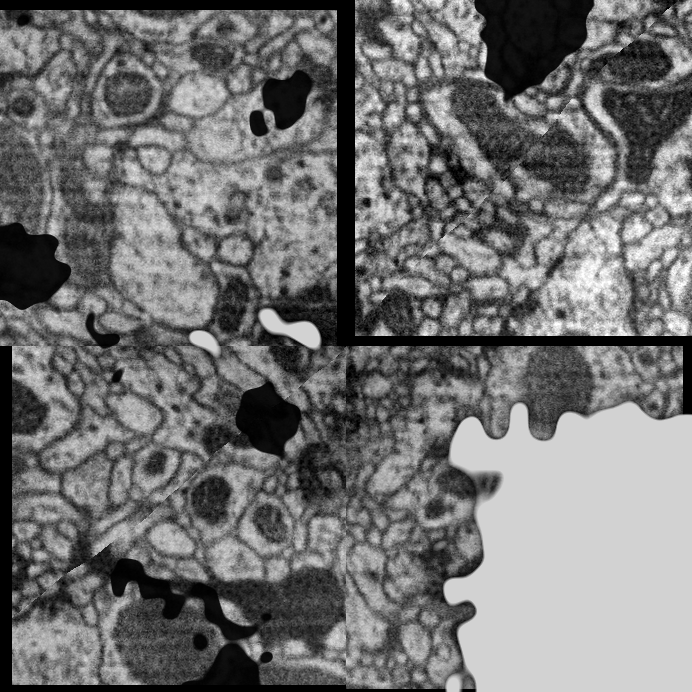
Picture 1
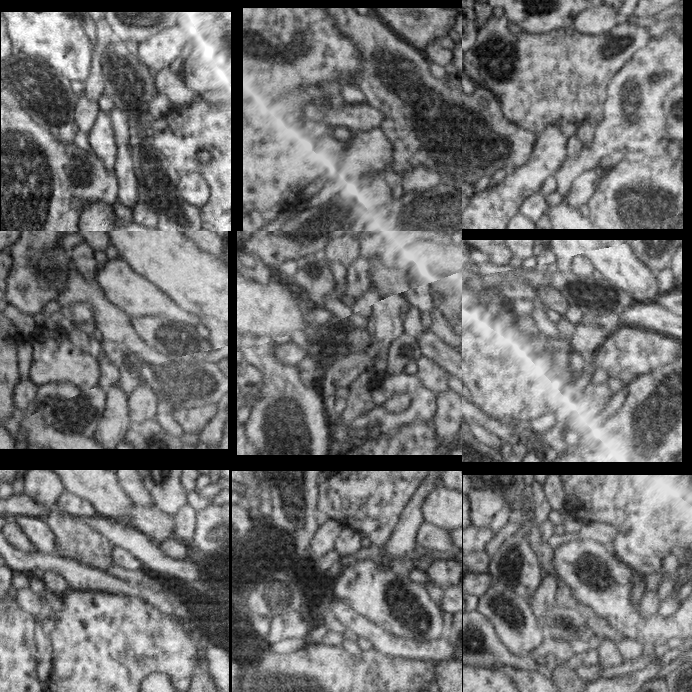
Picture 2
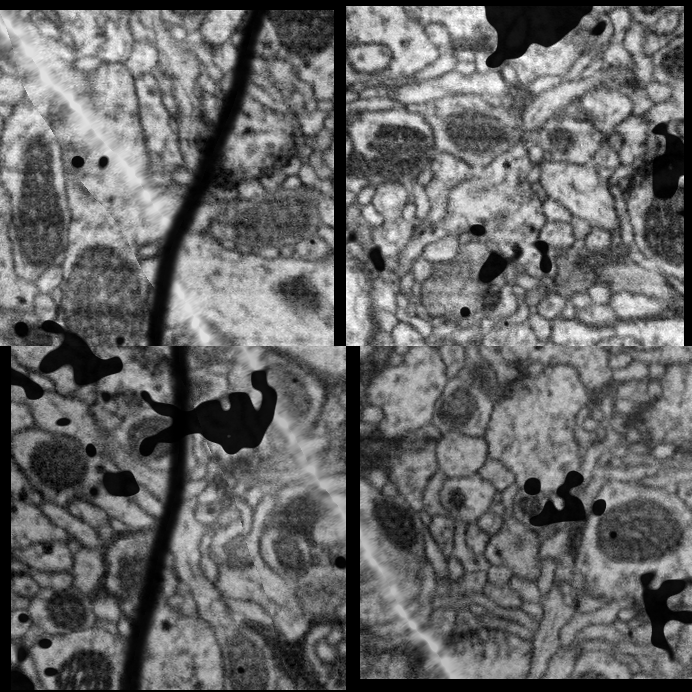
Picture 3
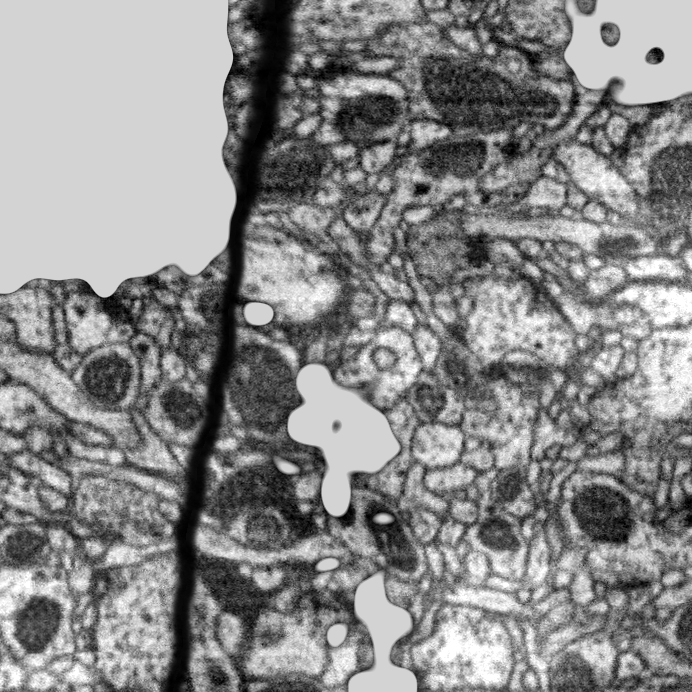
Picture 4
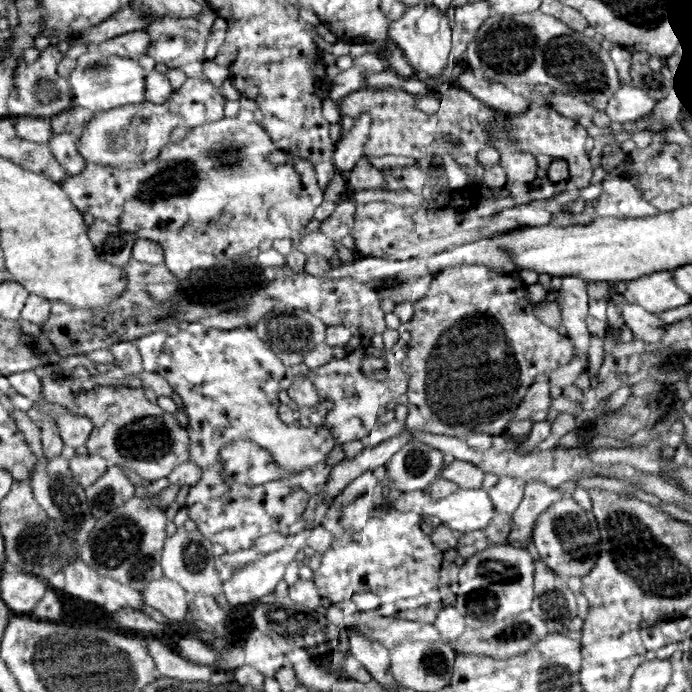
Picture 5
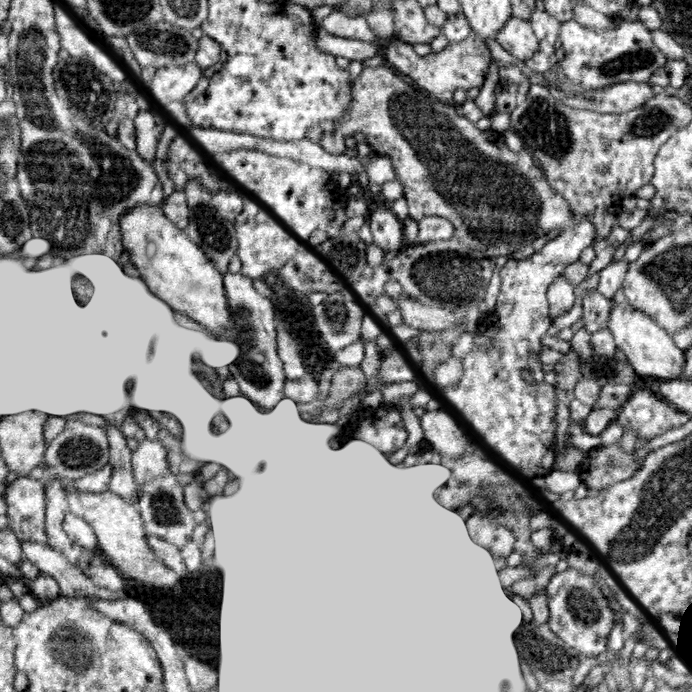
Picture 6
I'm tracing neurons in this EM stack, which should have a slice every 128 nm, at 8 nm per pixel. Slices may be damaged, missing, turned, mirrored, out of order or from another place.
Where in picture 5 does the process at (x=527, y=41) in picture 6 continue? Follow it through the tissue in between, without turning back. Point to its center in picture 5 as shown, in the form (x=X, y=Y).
(x=520, y=0)

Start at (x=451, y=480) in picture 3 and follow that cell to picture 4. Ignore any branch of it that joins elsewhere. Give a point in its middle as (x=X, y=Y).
(x=442, y=481)

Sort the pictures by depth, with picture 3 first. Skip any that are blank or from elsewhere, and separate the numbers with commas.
3, 4, 2, 6, 1, 5

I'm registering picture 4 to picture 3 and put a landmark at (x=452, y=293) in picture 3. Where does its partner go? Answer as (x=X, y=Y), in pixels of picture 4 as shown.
(x=438, y=256)

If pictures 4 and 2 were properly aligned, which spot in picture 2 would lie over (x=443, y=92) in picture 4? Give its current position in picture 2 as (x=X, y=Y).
(x=437, y=142)

